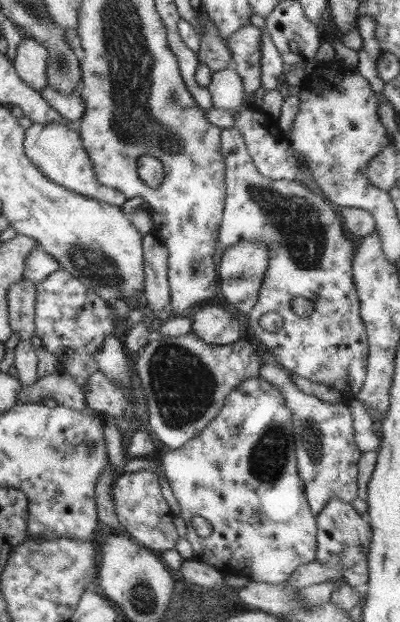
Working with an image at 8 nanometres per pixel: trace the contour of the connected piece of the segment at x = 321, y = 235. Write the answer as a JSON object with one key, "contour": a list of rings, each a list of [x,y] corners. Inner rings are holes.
{"contour":[[[235,126],[232,128],[223,128],[221,130],[220,146],[221,153],[224,155],[227,171],[225,173],[226,198],[222,213],[222,222],[218,231],[217,253],[224,252],[226,247],[235,245],[241,240],[249,240],[250,242],[261,242],[268,249],[269,254],[269,265],[265,275],[263,276],[263,283],[259,292],[257,303],[253,306],[251,312],[247,314],[247,317],[243,317],[244,325],[249,325],[249,327],[251,327],[253,335],[255,335],[255,337],[261,341],[262,347],[265,350],[271,351],[271,353],[275,355],[277,363],[279,363],[279,365],[281,365],[288,372],[300,375],[309,381],[324,383],[327,387],[332,387],[334,390],[340,391],[347,398],[355,398],[366,378],[368,337],[364,323],[361,320],[359,298],[352,276],[352,263],[356,248],[353,246],[351,236],[345,233],[341,220],[337,218],[336,211],[333,211],[332,203],[321,198],[319,194],[315,194],[313,190],[311,190],[311,188],[306,185],[303,179],[299,179],[299,181],[295,182],[289,182],[286,180],[268,179],[267,177],[259,174],[255,168],[252,157],[249,155],[244,137]],[[297,296],[305,297],[313,301],[314,310],[313,313],[311,313],[311,315],[308,317],[299,317],[299,315],[296,315],[291,310],[290,301],[292,297]],[[271,311],[277,312],[284,320],[283,327],[277,332],[269,332],[259,324],[259,318],[261,318],[263,314]]]}

